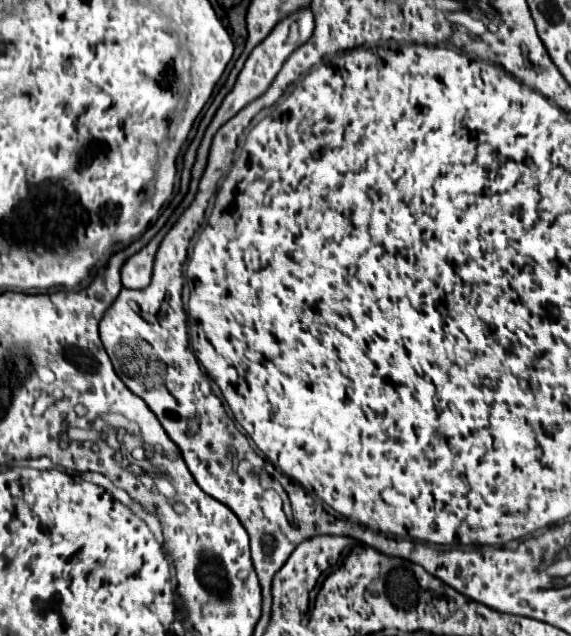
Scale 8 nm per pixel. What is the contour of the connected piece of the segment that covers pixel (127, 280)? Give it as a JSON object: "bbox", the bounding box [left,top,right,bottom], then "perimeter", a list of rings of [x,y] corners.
{"bbox":[122,238,162,290],"perimeter":[[[152,238],[148,246],[144,246],[140,252],[136,252],[122,268],[122,284],[124,288],[130,290],[142,290],[150,286],[152,282],[152,268],[154,268],[154,258],[156,250],[160,246],[162,238]]]}

